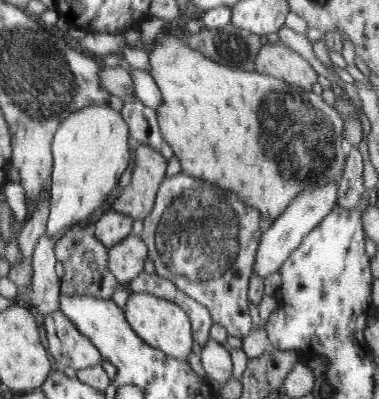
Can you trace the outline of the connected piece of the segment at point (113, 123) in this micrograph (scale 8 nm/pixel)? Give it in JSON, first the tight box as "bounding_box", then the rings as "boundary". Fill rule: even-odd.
{"bounding_box":[45,104,132,237],"boundary":[[[98,104],[79,109],[60,124],[58,132],[55,133],[53,152],[54,172],[51,173],[51,201],[45,230],[50,237],[58,232],[66,233],[72,224],[80,222],[84,225],[84,220],[88,220],[88,216],[96,208],[102,208],[102,204],[108,198],[108,192],[114,190],[114,186],[118,186],[120,176],[130,166],[130,156],[132,156],[130,146],[128,146],[127,121],[121,111],[104,108],[104,105]]]}

